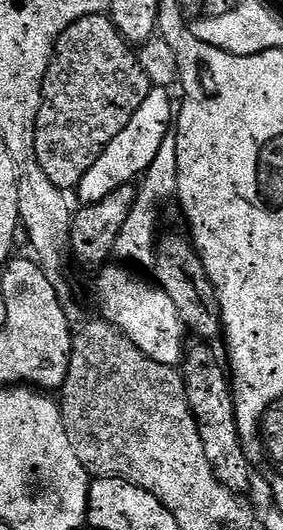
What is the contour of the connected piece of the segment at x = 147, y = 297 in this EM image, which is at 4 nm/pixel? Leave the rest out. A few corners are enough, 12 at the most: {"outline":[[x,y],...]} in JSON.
{"outline":[[121,263],[97,277],[100,320],[180,366],[187,330],[171,295]]}

